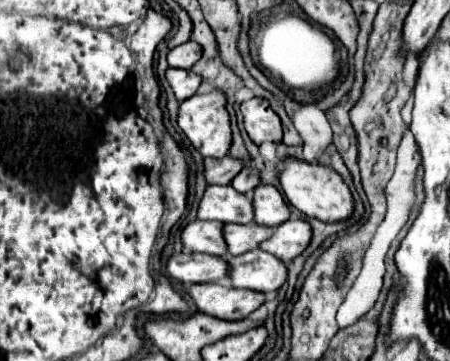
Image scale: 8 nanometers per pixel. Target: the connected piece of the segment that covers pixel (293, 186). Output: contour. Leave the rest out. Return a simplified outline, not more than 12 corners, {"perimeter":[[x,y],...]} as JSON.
{"perimeter":[[288,156],[288,202],[324,222],[348,218],[352,192],[330,166]]}

